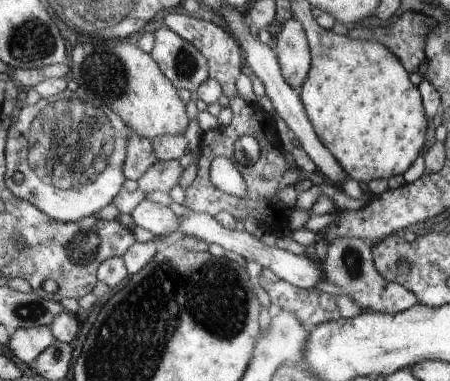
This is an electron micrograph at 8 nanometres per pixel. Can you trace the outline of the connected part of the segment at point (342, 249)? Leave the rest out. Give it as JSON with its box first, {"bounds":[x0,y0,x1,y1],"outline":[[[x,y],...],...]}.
{"bounds":[322,237,418,313],"outline":[[[337,237],[329,242],[327,254],[322,261],[325,281],[333,283],[353,299],[363,312],[399,313],[413,307],[418,302],[417,296],[398,283],[387,281],[377,271],[373,263],[372,248],[368,241],[357,237]]]}

